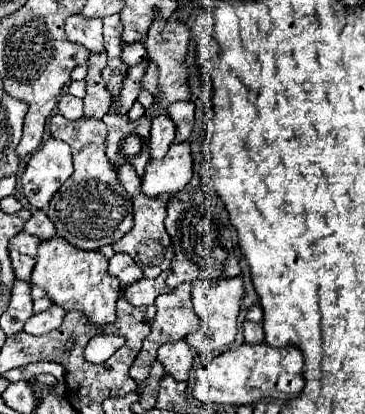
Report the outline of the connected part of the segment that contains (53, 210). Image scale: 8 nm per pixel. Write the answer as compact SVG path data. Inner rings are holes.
M57 113L49 121L49 131L53 137L69 143L75 165L75 173L61 185L61 189L47 205L47 215L57 227L57 235L73 247L85 251L97 251L103 245L115 243L133 225L133 205L105 155L105 123L89 117L69 121L61 113Z

